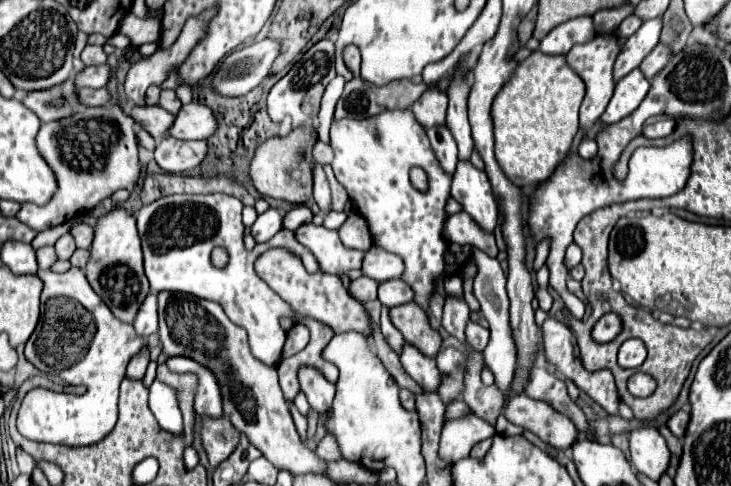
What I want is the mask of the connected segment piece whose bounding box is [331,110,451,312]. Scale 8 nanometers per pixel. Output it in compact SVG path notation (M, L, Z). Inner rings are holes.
M389 110L363 120L335 120L331 124L331 148L335 152L331 162L335 178L347 188L357 212L367 220L373 244L403 258L405 274L401 280L411 284L415 302L429 312L427 298L433 292L437 276L445 270L443 254L447 240L443 238L443 222L447 218L445 202L449 198L451 176L439 168L423 126L411 110ZM413 166L427 172L427 194L419 194L411 186L409 170Z

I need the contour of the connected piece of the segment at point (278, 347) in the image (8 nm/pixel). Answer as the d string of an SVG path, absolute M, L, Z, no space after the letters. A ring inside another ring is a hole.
M229 194L163 196L163 198L159 198L159 200L155 200L155 202L147 204L147 206L143 206L143 208L139 210L137 222L139 222L141 244L143 244L143 256L145 256L145 274L147 274L147 278L149 278L151 288L157 290L157 292L161 292L161 290L169 290L169 292L187 292L187 294L193 294L193 296L199 296L199 298L213 300L213 302L221 304L223 310L225 310L225 314L227 314L237 326L241 326L241 328L247 330L247 334L249 334L249 344L251 344L251 354L253 354L257 360L261 360L263 364L268 366L277 366L278 363L281 364L281 362L283 362L283 368L279 368L279 384L281 384L281 390L283 390L283 394L285 394L285 400L293 402L295 396L301 392L299 376L297 376L301 366L311 366L311 368L319 370L319 372L323 374L323 378L325 378L327 382L331 382L331 384L337 382L337 376L339 376L337 368L321 356L323 350L325 350L325 346L327 346L327 344L331 342L331 338L335 336L335 332L333 332L327 324L323 324L323 322L319 322L319 320L313 320L313 318L309 318L309 316L299 316L297 312L293 312L293 308L289 308L289 306L285 304L285 300L281 300L281 298L255 274L253 262L255 262L255 258L257 258L261 252L265 252L267 248L271 248L271 246L283 246L283 248L293 250L297 256L301 256L303 266L305 266L305 270L307 270L309 274L317 274L317 272L321 272L321 268L319 268L319 262L315 260L315 256L309 252L309 248L305 248L303 244L297 242L295 232L285 230L285 228L283 228L279 234L275 234L269 242L255 244L253 250L247 250L245 244L243 244L243 222L241 222L241 212L243 212L243 204L241 204L235 196L229 196ZM217 246L223 246L223 248L227 250L227 254L229 254L229 262L227 262L227 266L223 266L223 268L217 268L217 266L213 266L213 262L211 262L211 252L213 252L213 248L217 248ZM283 316L291 318L293 322L301 322L301 324L305 324L305 326L311 330L311 342L309 342L309 346L307 346L307 344L285 344L284 346L286 332L281 327L281 324L279 324L279 318L283 318Z

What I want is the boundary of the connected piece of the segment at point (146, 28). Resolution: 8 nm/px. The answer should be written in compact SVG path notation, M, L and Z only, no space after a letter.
M129 14L127 20L123 20L123 26L119 28L119 32L129 36L131 44L137 48L141 44L156 43L159 40L159 30L161 30L161 24L157 18L141 20L135 14Z

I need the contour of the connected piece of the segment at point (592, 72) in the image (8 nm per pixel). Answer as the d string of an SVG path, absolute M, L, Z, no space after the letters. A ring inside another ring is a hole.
M613 34L611 36L595 36L587 44L573 46L571 52L565 56L567 64L583 78L583 82L587 86L587 94L585 94L585 100L581 104L581 114L579 114L579 128L581 128L581 132L587 132L599 120L599 116L605 112L605 106L609 104L609 100L613 96L615 82L613 82L611 70L613 70L615 56L619 54L619 48L621 48L619 40Z

